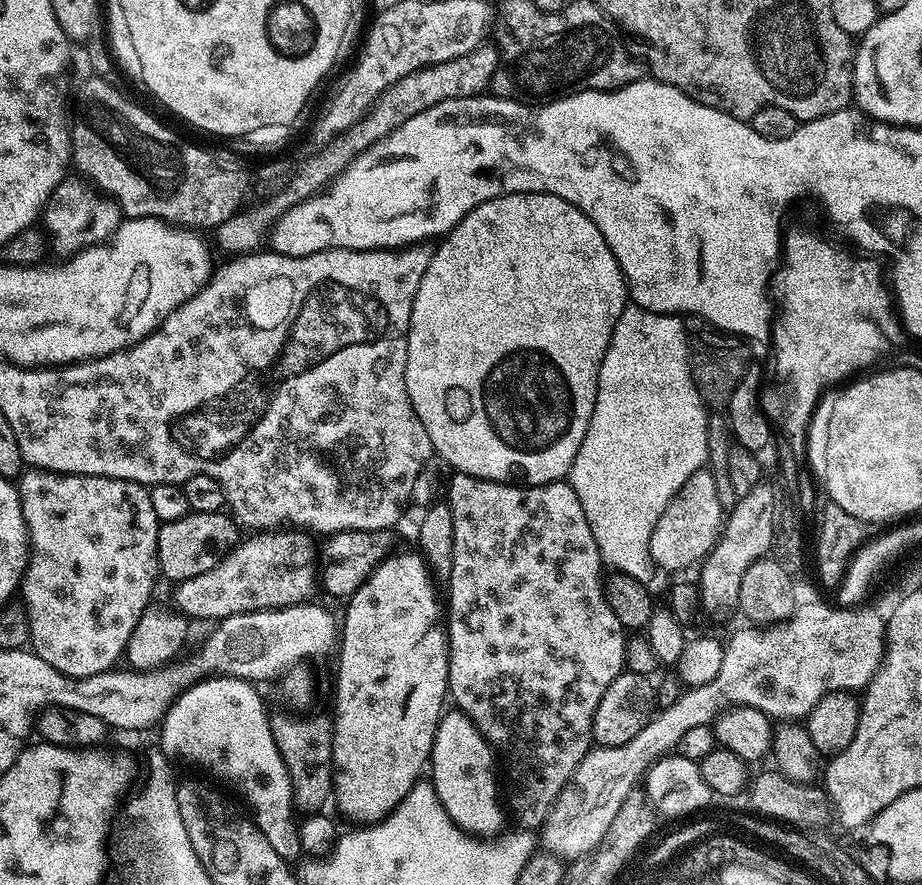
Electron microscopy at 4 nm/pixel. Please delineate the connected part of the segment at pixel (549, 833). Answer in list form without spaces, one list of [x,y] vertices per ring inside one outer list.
[[[801,603],[796,611],[780,624],[744,626],[748,628],[738,629],[723,645],[722,668],[713,681],[708,685],[689,687],[682,691],[684,693],[669,708],[664,708],[661,712],[659,709],[645,724],[643,730],[634,734],[634,738],[630,738],[630,742],[609,748],[596,746],[584,755],[568,784],[560,791],[552,808],[546,814],[544,823],[540,825],[539,843],[564,855],[576,855],[577,852],[584,852],[585,848],[598,846],[626,798],[633,795],[635,788],[632,787],[636,783],[638,785],[641,783],[649,767],[659,758],[669,755],[686,730],[703,724],[711,725],[721,712],[731,706],[757,708],[769,718],[778,716],[782,722],[792,722],[797,718],[807,717],[813,706],[826,694],[867,688],[884,657],[885,617],[879,616],[874,609],[866,608],[867,606],[833,607],[828,604]]]

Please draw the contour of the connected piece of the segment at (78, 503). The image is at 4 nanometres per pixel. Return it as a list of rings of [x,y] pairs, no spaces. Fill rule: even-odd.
[[[28,470],[19,477],[18,491],[22,518],[28,527],[28,564],[25,566],[24,578],[18,589],[19,599],[28,615],[28,638],[31,651],[36,653],[42,662],[50,662],[54,670],[67,676],[93,676],[102,674],[117,667],[116,659],[125,655],[130,634],[134,634],[134,626],[138,626],[138,618],[153,603],[152,591],[156,588],[156,580],[160,576],[158,562],[158,534],[161,520],[154,514],[154,506],[150,502],[148,488],[142,484],[135,484],[129,480],[106,478],[105,476],[66,476],[59,472],[45,472],[43,470]]]

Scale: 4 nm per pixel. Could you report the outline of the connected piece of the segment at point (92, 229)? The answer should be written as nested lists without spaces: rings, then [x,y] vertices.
[[[69,174],[50,194],[50,198],[44,206],[42,222],[51,236],[51,251],[53,253],[57,252],[57,257],[67,258],[73,256],[76,252],[81,252],[84,248],[102,244],[105,240],[108,240],[118,230],[118,226],[122,222],[122,213],[120,205],[111,196],[97,188],[95,184],[81,178],[79,175]]]

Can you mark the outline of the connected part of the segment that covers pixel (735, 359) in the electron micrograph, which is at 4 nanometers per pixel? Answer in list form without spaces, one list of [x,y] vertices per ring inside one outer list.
[[[688,316],[684,320],[684,328],[688,331],[692,381],[696,384],[698,394],[709,409],[727,409],[738,382],[745,372],[749,371],[747,348],[749,345],[741,337],[733,336],[731,332],[725,332],[723,328],[715,328],[700,316]]]

